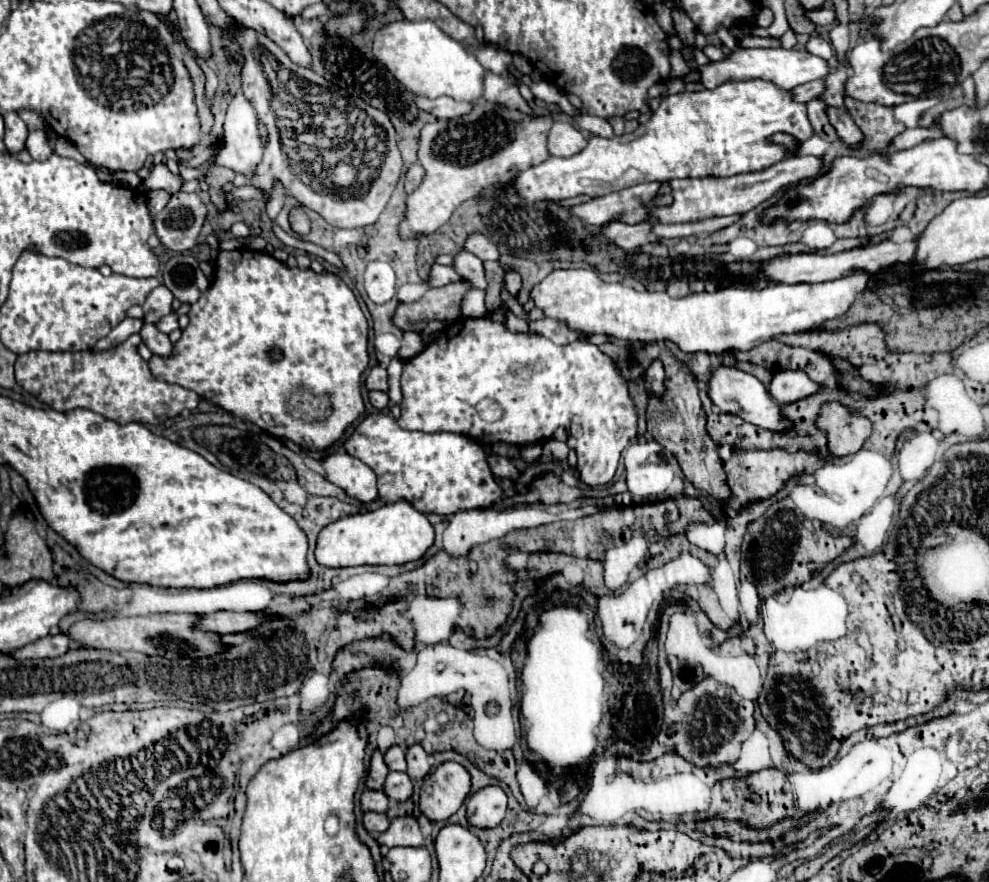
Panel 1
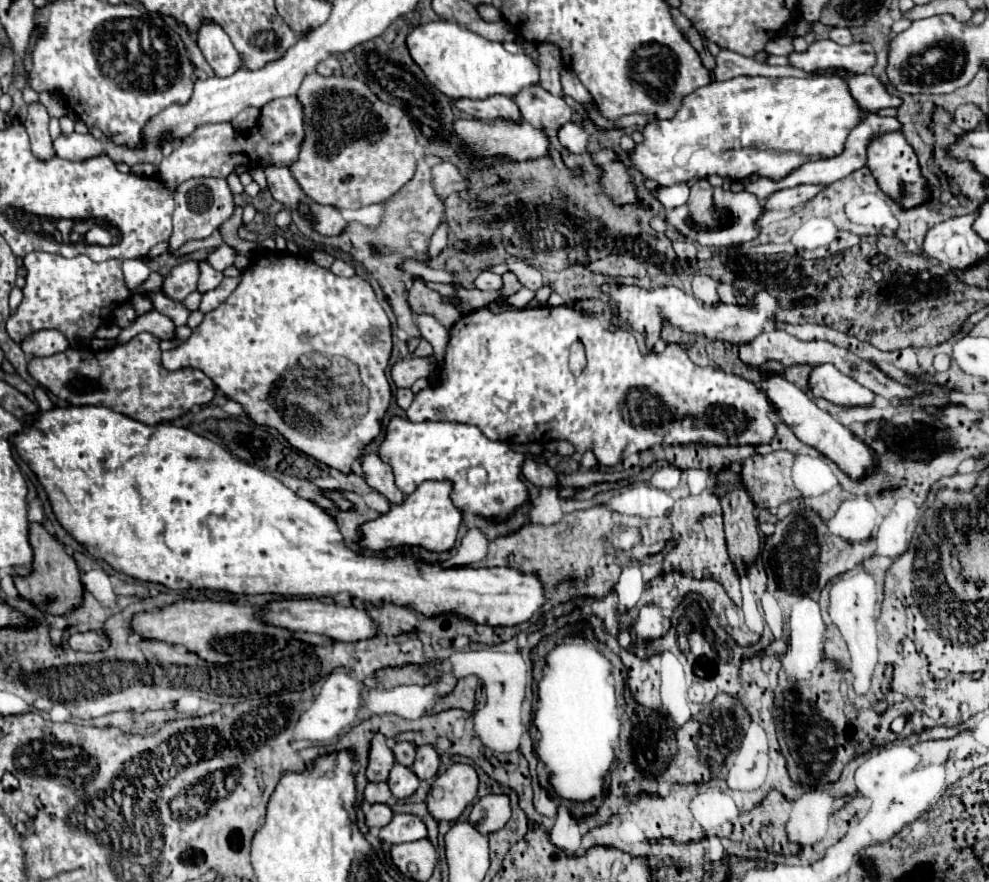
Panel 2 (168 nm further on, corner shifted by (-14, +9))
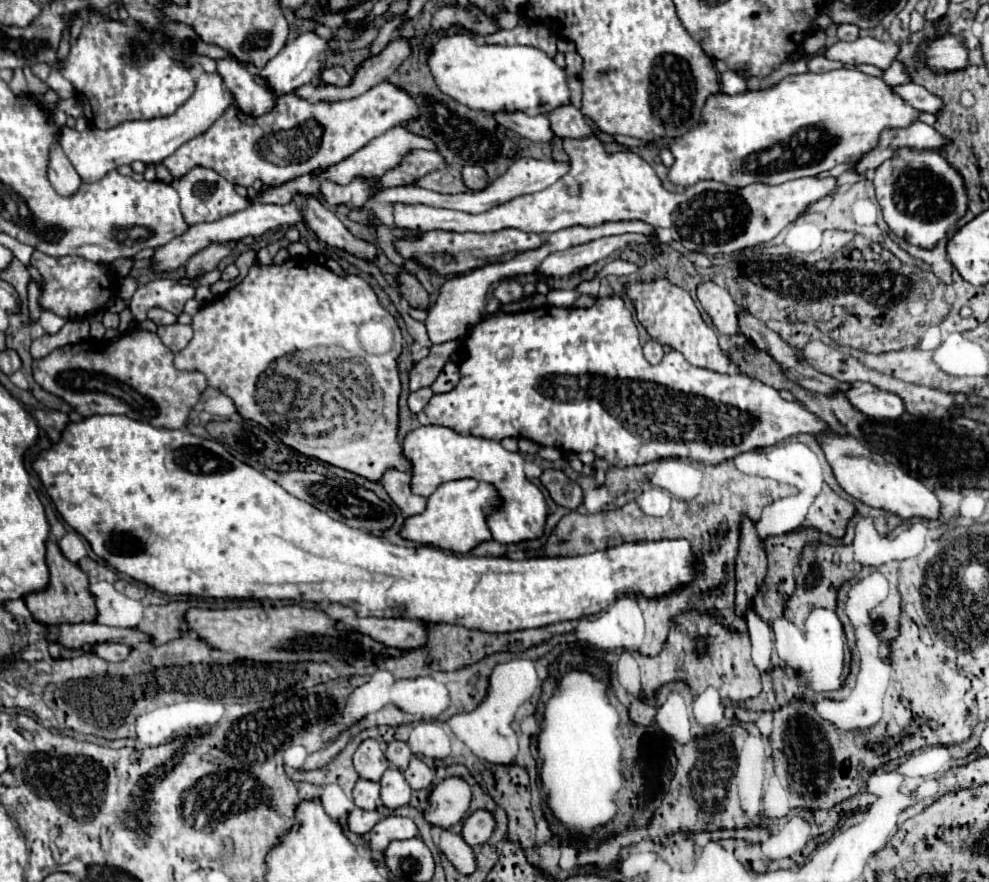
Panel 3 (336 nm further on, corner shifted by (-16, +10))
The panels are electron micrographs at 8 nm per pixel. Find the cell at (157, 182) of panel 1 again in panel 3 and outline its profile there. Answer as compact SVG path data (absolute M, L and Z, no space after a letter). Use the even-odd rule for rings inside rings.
M380 82L362 96L342 102L308 102L298 94L284 94L284 98L276 98L274 110L260 118L248 116L232 106L200 138L192 138L192 142L186 142L168 156L164 166L174 178L182 178L192 168L204 166L228 178L228 182L246 188L254 180L282 186L316 168L338 164L402 120L416 118L416 114L416 102L388 82Z

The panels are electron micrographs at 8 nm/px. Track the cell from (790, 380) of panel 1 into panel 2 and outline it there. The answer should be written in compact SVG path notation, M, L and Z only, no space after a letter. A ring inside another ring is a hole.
M828 363L812 369L810 389L814 391L814 395L844 407L872 407L876 399L870 389L862 387L848 375L842 375L834 365Z

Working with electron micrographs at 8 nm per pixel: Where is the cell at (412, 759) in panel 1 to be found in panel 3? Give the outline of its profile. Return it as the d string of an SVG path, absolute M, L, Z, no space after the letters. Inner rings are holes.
M414 756L412 762L410 762L410 766L404 772L404 778L412 786L412 790L420 790L420 788L426 788L426 786L432 784L434 770L424 760L420 760L418 756Z

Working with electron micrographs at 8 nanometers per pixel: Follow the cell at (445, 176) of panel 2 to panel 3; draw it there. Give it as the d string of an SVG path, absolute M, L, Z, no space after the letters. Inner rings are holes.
M464 166L462 180L468 190L482 190L482 188L486 188L488 176L486 176L484 168L480 168L480 166Z

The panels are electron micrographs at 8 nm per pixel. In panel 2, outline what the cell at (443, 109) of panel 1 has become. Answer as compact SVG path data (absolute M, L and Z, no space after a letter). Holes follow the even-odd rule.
M492 95L482 101L472 99L458 99L456 107L476 119L490 121L490 119L510 119L514 123L522 123L522 113L518 111L518 105L514 99L504 95Z

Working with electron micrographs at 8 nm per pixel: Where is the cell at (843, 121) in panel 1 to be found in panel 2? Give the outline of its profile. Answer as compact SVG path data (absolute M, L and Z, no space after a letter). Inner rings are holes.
M898 131L880 135L870 143L870 147L868 147L868 169L874 175L878 187L890 199L894 199L902 209L912 209L912 207L924 205L932 199L932 191L930 191L930 185L926 183L926 177L922 175L918 155L916 155L914 147L906 141L906 137Z

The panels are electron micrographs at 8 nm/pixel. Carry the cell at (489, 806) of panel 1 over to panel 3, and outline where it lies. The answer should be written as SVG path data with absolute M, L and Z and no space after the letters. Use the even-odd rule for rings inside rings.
M476 810L474 814L468 816L468 820L464 822L464 828L462 828L462 836L464 840L472 846L472 848L478 848L480 844L484 844L492 832L496 828L496 818L490 810Z

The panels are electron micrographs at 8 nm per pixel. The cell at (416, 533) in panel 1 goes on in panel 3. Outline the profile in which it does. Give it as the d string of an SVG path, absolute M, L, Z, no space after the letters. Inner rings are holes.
M472 478L444 482L426 498L426 510L422 514L408 516L404 520L400 536L416 544L428 544L442 550L466 554L480 542L492 538L484 518L494 504L498 504L498 494L494 486L486 482L478 482Z

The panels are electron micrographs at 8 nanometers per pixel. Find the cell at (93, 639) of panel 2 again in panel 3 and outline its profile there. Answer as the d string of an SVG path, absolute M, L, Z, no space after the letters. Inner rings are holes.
M102 642L92 646L92 654L108 660L108 662L122 662L130 652L130 646L126 644L114 644L114 642Z

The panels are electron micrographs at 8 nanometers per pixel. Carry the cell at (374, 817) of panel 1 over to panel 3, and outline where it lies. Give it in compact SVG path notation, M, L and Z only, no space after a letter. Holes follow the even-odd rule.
M354 808L348 818L348 828L356 834L368 834L380 820L382 820L382 814L378 810Z

